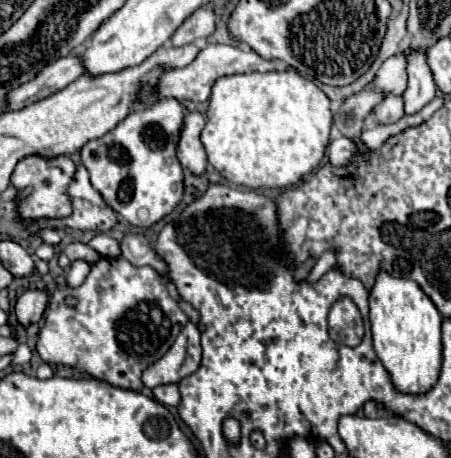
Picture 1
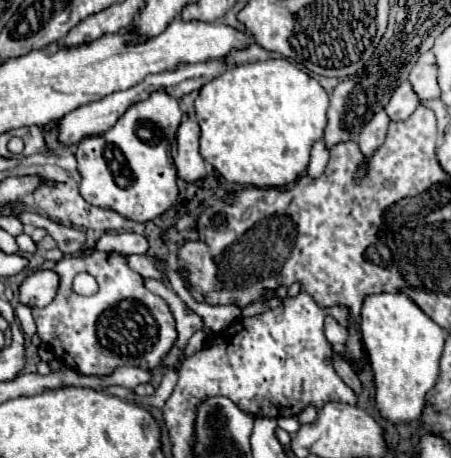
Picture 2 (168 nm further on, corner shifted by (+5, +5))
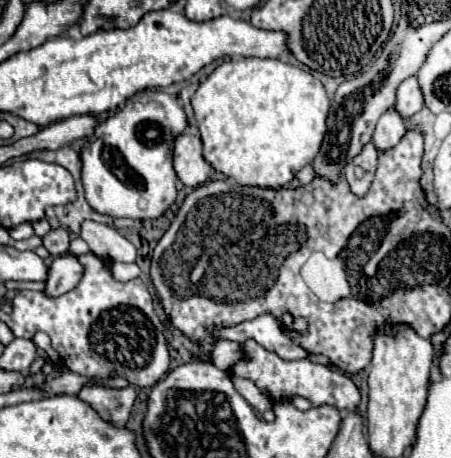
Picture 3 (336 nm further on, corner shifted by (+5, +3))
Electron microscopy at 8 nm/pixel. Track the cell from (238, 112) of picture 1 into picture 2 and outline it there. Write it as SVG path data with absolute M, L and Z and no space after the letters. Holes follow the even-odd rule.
M285 58L241 64L207 82L195 100L201 126L201 156L227 180L241 186L279 188L295 182L309 164L309 152L323 138L329 96L323 86Z

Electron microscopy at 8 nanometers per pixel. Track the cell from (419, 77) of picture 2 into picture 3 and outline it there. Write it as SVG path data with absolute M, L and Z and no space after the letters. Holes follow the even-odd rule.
M411 76L411 78L403 80L399 90L397 90L397 104L395 104L395 108L401 112L401 116L411 118L423 106L425 106L423 104L423 92L419 88L417 76Z

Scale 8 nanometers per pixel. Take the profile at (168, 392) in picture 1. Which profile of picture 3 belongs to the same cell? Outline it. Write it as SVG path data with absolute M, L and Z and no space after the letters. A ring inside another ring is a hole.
M87 386L77 396L83 402L91 404L103 420L123 426L129 418L137 392L133 386L127 386L121 390L111 390L111 388L103 388L103 386Z

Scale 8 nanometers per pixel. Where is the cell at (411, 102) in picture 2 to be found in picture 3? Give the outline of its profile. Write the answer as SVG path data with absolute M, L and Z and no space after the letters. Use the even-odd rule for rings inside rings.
M393 106L379 118L375 134L373 134L373 142L379 148L379 152L385 152L403 138L405 130L407 130L405 120L403 116L399 116L399 112L395 112L395 106Z

